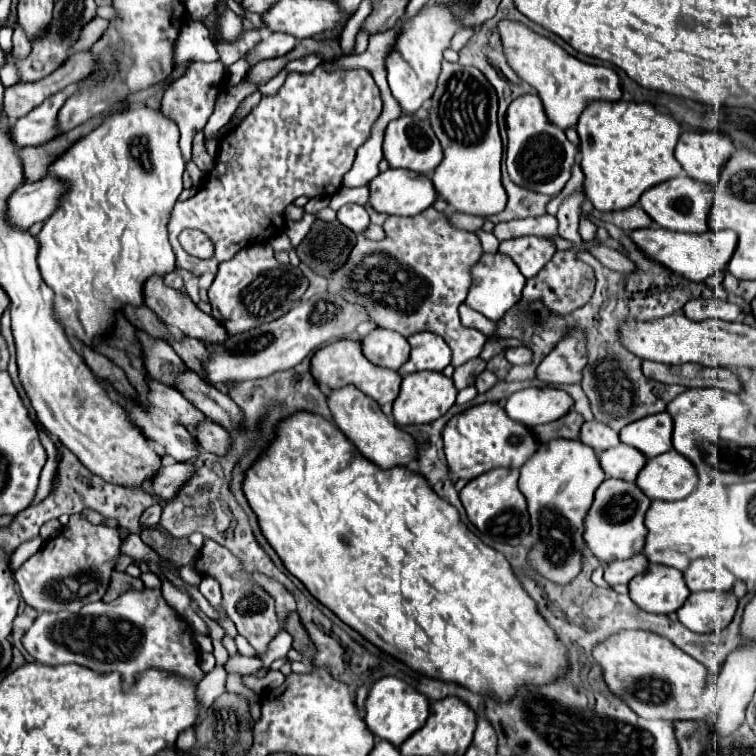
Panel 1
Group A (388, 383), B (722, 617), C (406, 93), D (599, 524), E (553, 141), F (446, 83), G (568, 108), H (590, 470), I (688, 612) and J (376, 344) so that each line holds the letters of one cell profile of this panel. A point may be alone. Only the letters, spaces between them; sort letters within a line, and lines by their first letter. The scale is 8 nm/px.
A
B I
C
D
E
F
G
H
J

